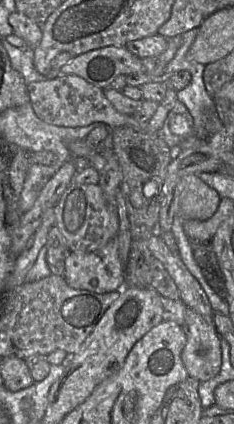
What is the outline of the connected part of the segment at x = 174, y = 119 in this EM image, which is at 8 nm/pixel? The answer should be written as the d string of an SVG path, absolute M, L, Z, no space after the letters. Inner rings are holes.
M194 28L182 34L182 45L165 68L165 76L180 70L186 70L191 74L190 83L182 90L177 91L178 101L168 113L163 126L159 131L159 135L166 142L166 144L169 145L173 152L178 151L180 144L182 144L187 138L194 136L196 132L198 132L199 135L204 135L206 120L208 120L209 115L212 115L213 112L216 111L214 100L206 90L203 80L205 65L187 59L187 52L194 42L197 32L198 29Z

